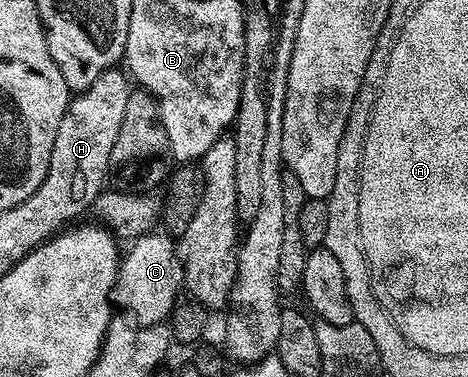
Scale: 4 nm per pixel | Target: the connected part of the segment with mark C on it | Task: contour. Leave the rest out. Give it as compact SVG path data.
M144 234L135 238L128 253L123 254L120 270L116 273L114 301L125 314L139 325L163 324L175 310L178 291L181 292L184 281L179 252L175 240L167 234Z

